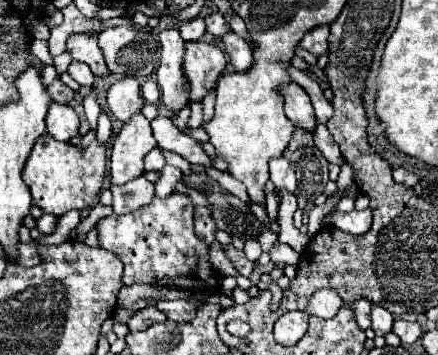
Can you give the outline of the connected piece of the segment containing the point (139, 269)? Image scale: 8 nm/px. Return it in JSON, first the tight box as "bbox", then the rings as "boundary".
{"bbox":[96,195,212,291],"boundary":[[[170,195],[166,199],[154,197],[150,205],[128,213],[128,215],[110,215],[98,221],[96,225],[98,231],[98,241],[100,247],[106,251],[116,253],[122,263],[124,263],[124,275],[122,283],[124,285],[134,285],[134,283],[150,283],[150,285],[160,285],[160,287],[176,287],[176,289],[188,289],[188,291],[204,291],[210,289],[208,271],[212,275],[212,267],[208,261],[208,245],[198,239],[194,233],[194,205],[186,195]]]}

